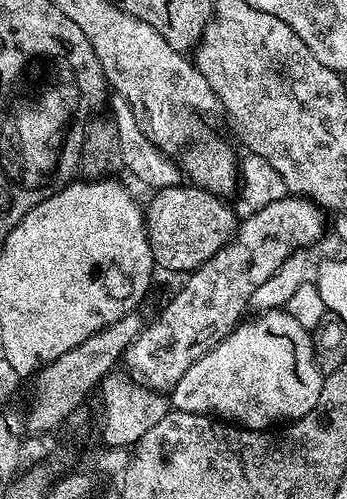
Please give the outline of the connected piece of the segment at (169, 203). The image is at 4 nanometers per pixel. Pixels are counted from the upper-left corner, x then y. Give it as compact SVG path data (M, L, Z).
M192 185L156 190L144 210L144 225L156 266L190 273L205 264L234 236L238 218L224 198Z

